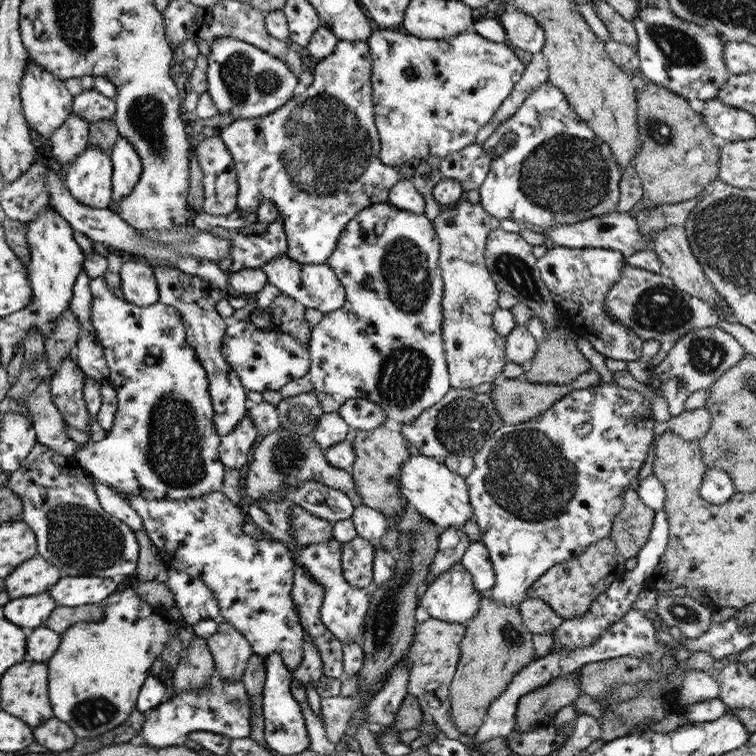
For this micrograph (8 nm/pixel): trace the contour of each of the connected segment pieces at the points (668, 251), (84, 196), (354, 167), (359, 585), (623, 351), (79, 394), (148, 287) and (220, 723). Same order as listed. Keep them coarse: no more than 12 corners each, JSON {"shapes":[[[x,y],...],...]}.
{"shapes":[[[685,226],[654,234],[667,278],[706,304],[722,298],[693,256]],[[89,145],[64,171],[76,201],[108,208],[110,152]],[[367,41],[219,131],[237,208],[323,264],[406,176],[380,160]],[[342,543],[342,574],[357,589],[372,588],[376,543]],[[556,246],[537,269],[569,329],[638,360],[643,341],[604,310],[620,250]],[[73,354],[52,377],[51,396],[67,424],[91,436],[87,377]],[[124,262],[123,298],[136,306],[159,302],[154,269]],[[218,671],[145,713],[150,746],[252,735],[252,699]]]}

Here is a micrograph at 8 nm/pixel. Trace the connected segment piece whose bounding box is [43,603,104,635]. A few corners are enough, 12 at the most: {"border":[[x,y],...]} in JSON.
{"border":[[99,603],[57,605],[43,626],[64,634],[76,622],[104,616]]}

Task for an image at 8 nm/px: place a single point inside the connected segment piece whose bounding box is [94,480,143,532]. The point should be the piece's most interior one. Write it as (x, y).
(114, 503)

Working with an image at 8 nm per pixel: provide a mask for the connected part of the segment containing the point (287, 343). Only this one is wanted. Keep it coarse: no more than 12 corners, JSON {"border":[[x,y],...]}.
{"border":[[228,323],[226,362],[263,394],[307,375],[306,342]]}

